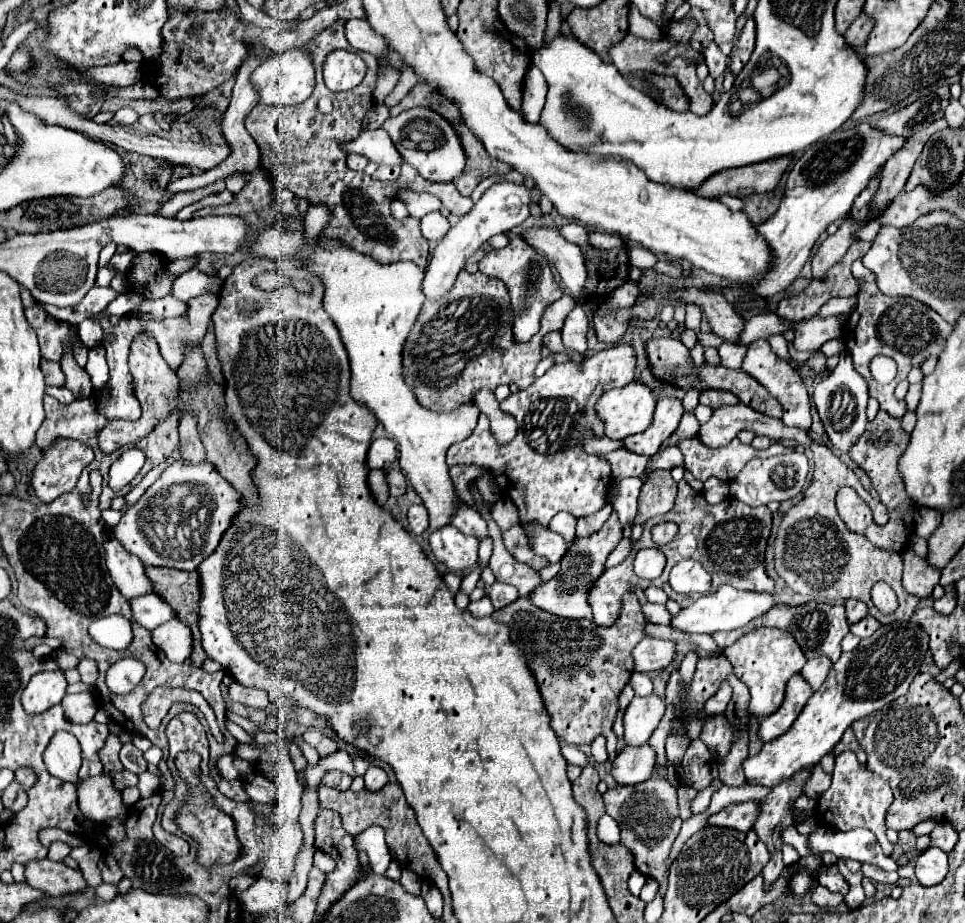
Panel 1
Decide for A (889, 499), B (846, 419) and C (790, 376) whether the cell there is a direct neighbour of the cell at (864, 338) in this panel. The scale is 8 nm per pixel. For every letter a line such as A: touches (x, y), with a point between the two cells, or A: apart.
A: touches (890, 413)
B: touches (858, 372)
C: apart

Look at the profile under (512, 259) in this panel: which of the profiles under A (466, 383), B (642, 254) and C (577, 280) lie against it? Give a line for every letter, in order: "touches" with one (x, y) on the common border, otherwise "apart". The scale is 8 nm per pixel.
A: touches (512, 309)
B: apart
C: touches (536, 250)

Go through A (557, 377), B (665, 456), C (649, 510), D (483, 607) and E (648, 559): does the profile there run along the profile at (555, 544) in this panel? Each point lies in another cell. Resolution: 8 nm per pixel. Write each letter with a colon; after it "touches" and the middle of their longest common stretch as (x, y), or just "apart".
A: touches (533, 533)
B: apart
C: apart
D: apart
E: apart

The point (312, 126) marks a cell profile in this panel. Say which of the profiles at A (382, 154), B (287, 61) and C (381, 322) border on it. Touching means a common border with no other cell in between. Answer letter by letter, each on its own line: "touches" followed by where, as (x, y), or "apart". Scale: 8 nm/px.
A: touches (347, 140)
B: touches (315, 75)
C: touches (371, 256)

